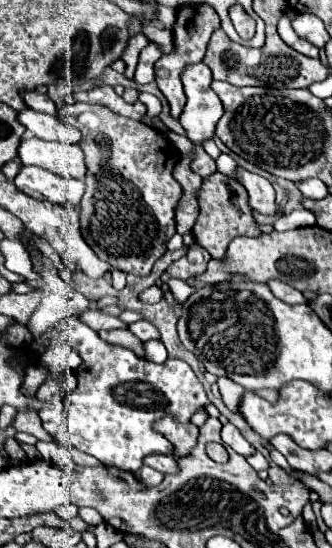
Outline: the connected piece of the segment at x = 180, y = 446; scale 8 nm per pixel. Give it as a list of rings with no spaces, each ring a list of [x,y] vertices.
[[[165,418],[165,420],[159,420],[155,424],[157,432],[161,432],[169,442],[173,442],[175,446],[175,456],[187,456],[195,444],[197,444],[197,426],[193,424],[187,424],[187,426],[181,426],[179,422],[175,422],[173,418]]]

